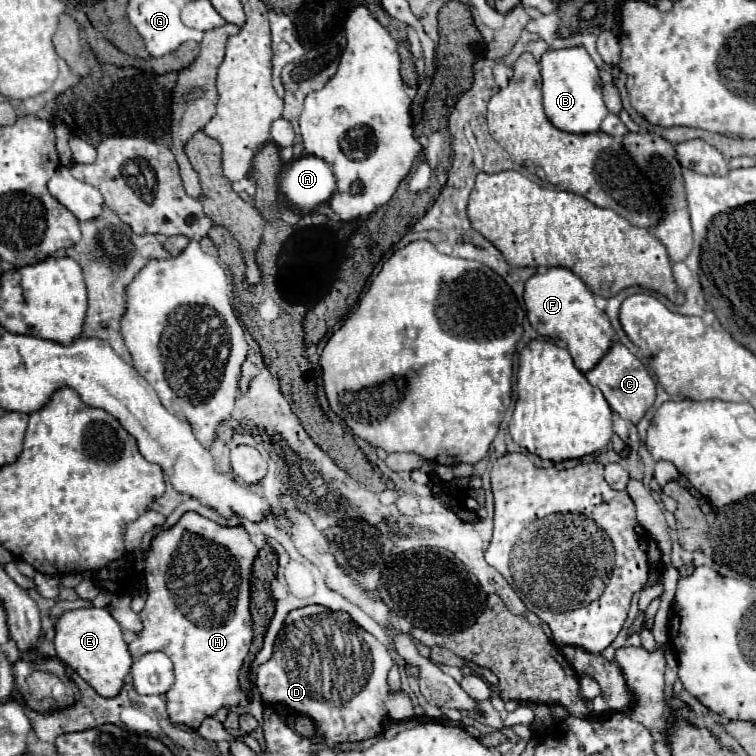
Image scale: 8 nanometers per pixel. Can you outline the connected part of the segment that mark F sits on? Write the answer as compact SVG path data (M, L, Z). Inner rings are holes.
M552 267L548 271L536 273L526 281L524 301L530 325L540 335L564 341L574 359L574 365L582 373L590 371L608 353L614 337L608 315L594 305L594 295L572 271L564 267Z

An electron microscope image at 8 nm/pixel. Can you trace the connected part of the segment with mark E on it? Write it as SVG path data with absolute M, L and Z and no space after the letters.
M88 607L88 609L72 609L66 611L56 621L56 639L54 647L58 657L70 665L98 695L116 697L126 683L126 677L132 667L132 655L128 653L128 645L124 641L122 627L110 615L108 609Z

